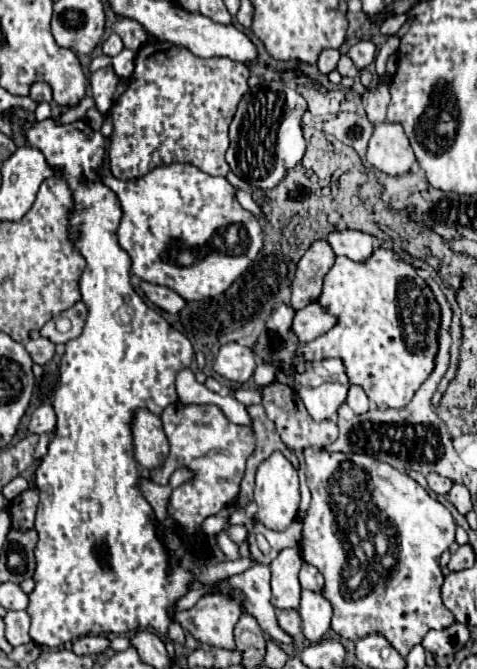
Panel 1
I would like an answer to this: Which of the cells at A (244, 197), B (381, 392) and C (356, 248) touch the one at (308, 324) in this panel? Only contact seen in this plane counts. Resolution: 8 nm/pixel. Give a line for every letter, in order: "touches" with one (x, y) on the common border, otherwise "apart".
A: apart
B: touches (330, 328)
C: apart

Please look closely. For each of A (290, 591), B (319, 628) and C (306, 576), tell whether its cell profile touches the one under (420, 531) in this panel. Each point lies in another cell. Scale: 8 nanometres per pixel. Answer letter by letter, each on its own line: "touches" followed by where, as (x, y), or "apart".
A: touches (301, 554)
B: touches (331, 608)
C: touches (319, 572)

